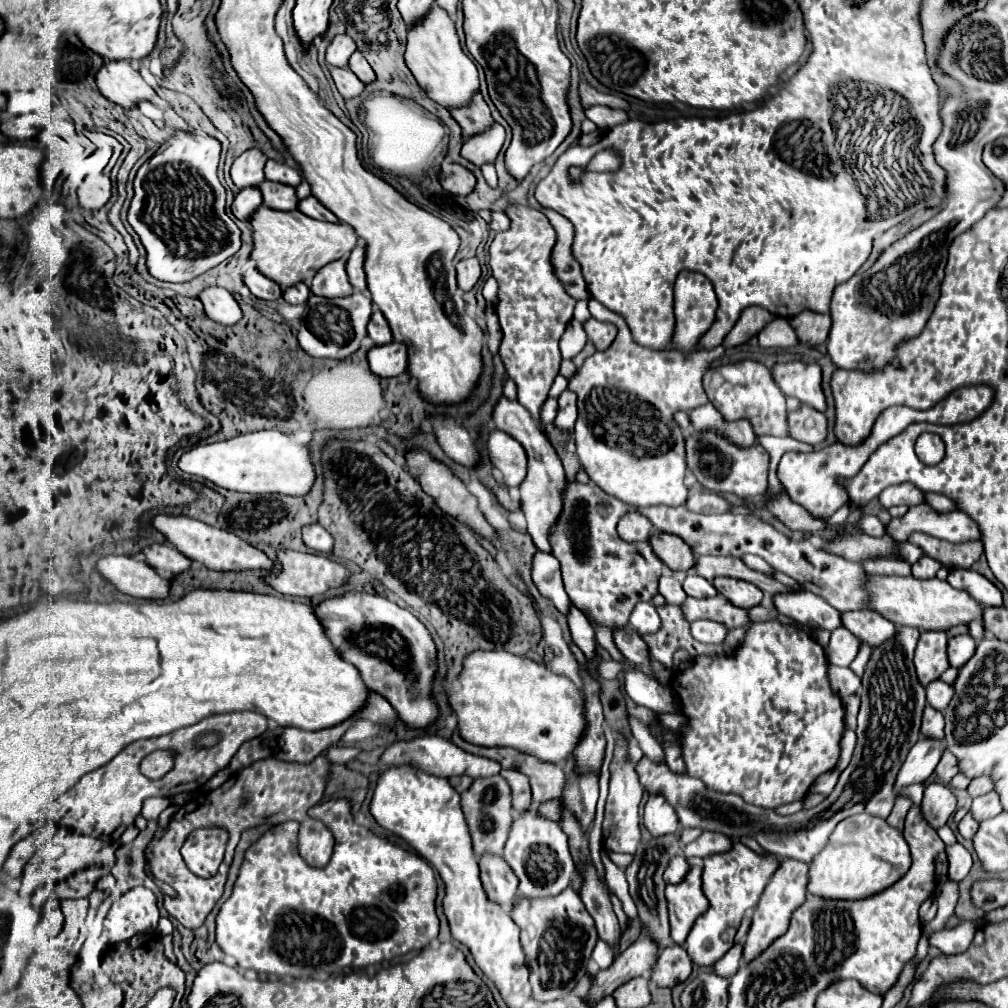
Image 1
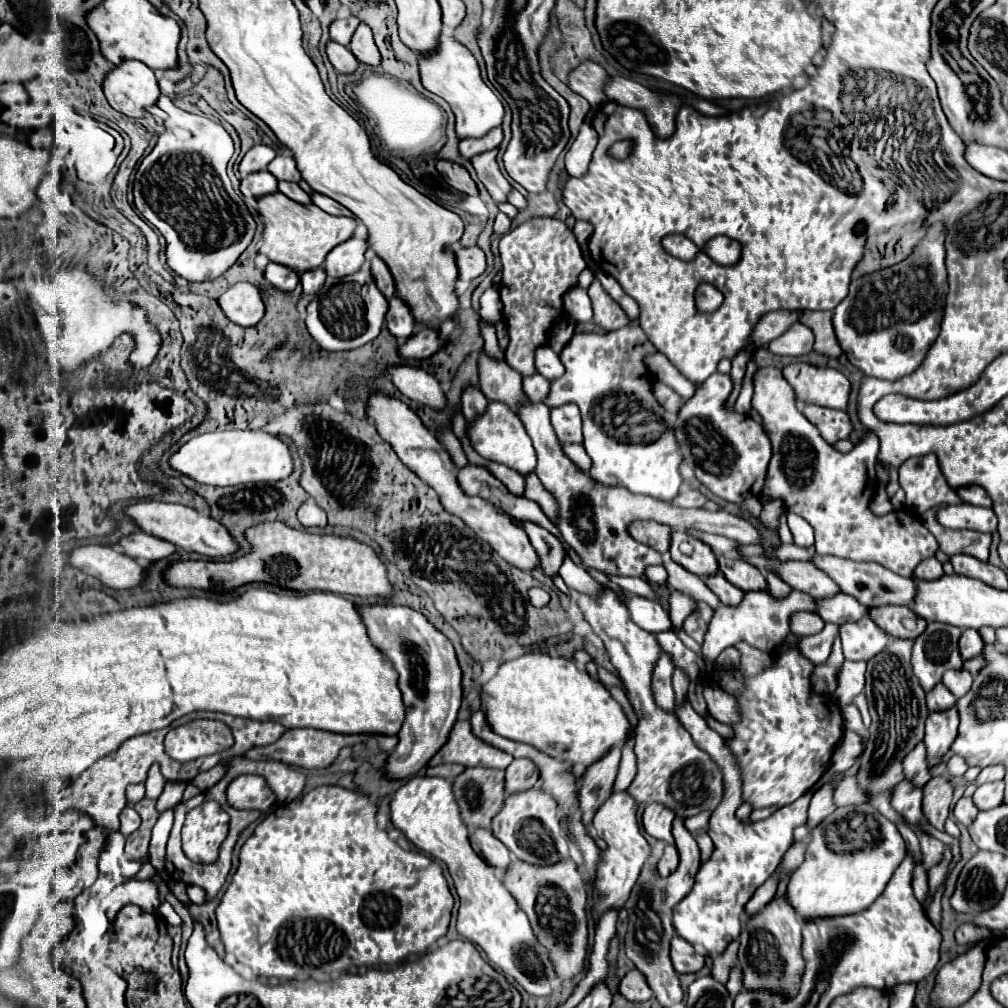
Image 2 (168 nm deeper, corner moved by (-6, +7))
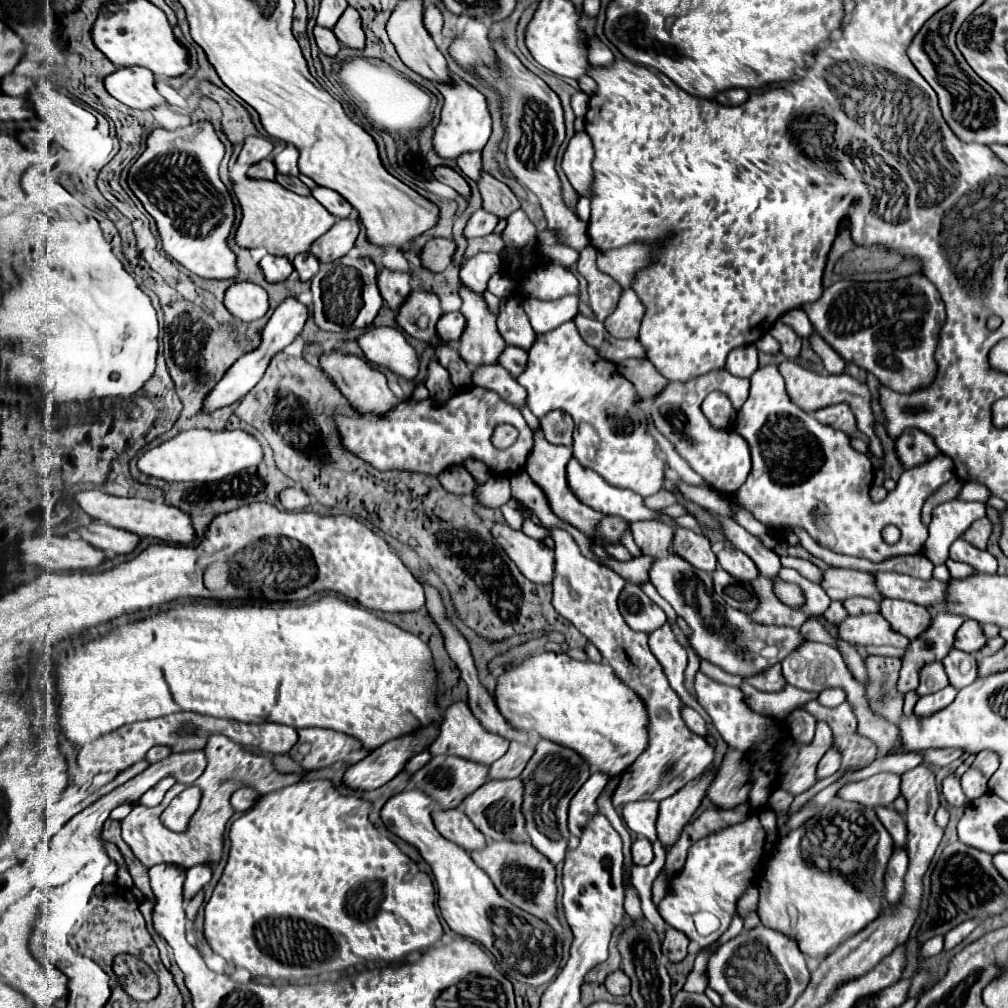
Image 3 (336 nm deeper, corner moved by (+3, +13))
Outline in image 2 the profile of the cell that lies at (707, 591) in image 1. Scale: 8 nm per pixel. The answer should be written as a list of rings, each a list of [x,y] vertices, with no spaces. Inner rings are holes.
[[[716,573],[714,577],[708,577],[708,579],[704,579],[704,581],[706,581],[706,585],[718,595],[718,599],[720,599],[724,605],[732,605],[732,607],[740,605],[742,597],[744,597],[744,591],[738,589],[738,587],[734,587],[722,573]]]

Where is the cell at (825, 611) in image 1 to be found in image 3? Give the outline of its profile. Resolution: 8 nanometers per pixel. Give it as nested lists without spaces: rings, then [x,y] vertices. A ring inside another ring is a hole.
[[[853,597],[845,599],[843,607],[847,609],[849,615],[861,615],[861,613],[877,613],[879,611],[879,601],[869,599],[869,597]]]

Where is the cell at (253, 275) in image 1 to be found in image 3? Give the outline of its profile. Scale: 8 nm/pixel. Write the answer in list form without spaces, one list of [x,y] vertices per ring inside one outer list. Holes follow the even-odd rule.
[[[265,255],[261,259],[261,269],[265,273],[265,279],[271,283],[285,281],[293,273],[293,265],[287,257],[273,257],[273,255]]]

